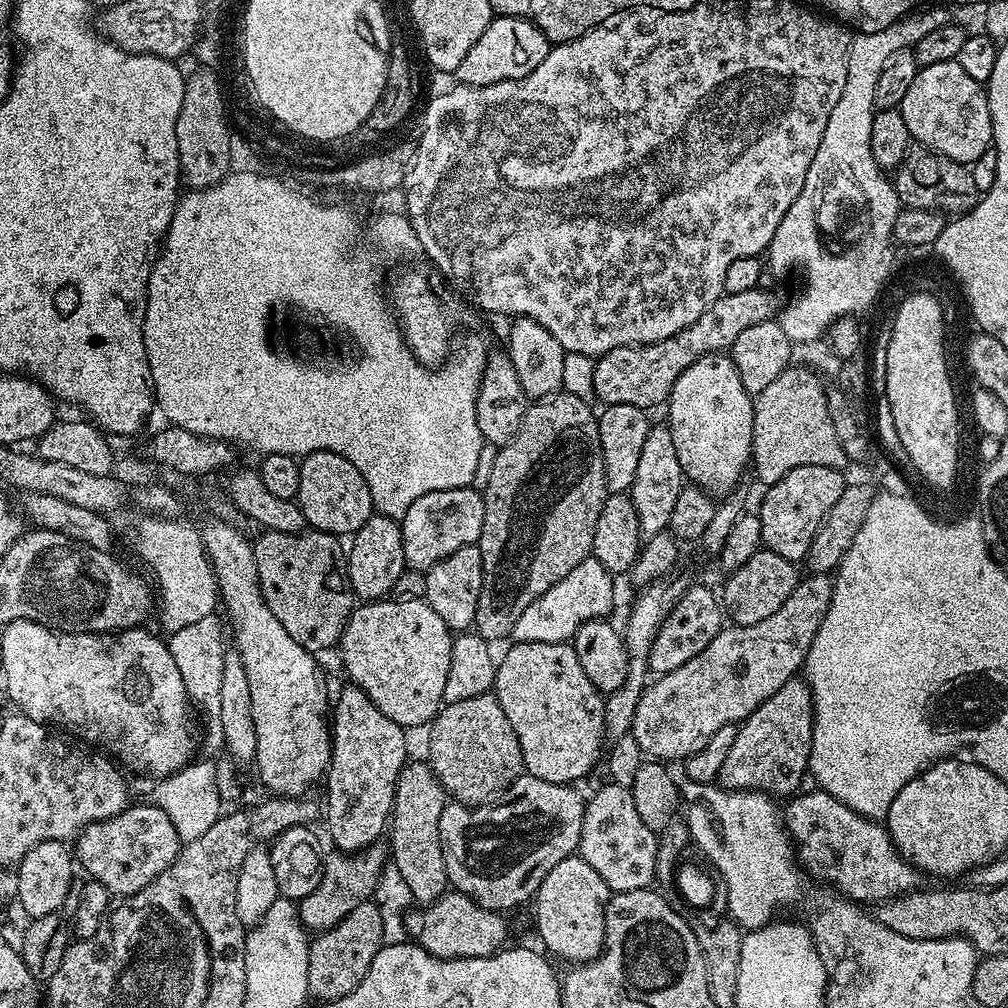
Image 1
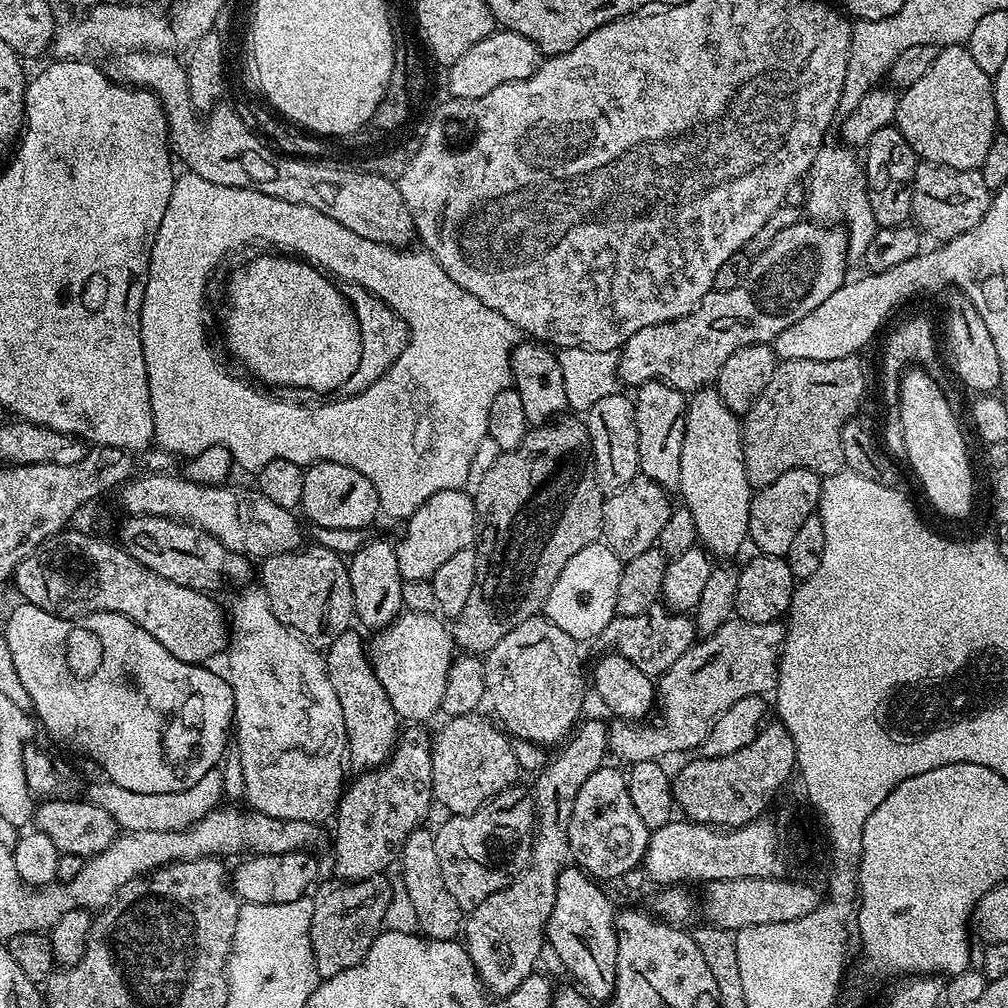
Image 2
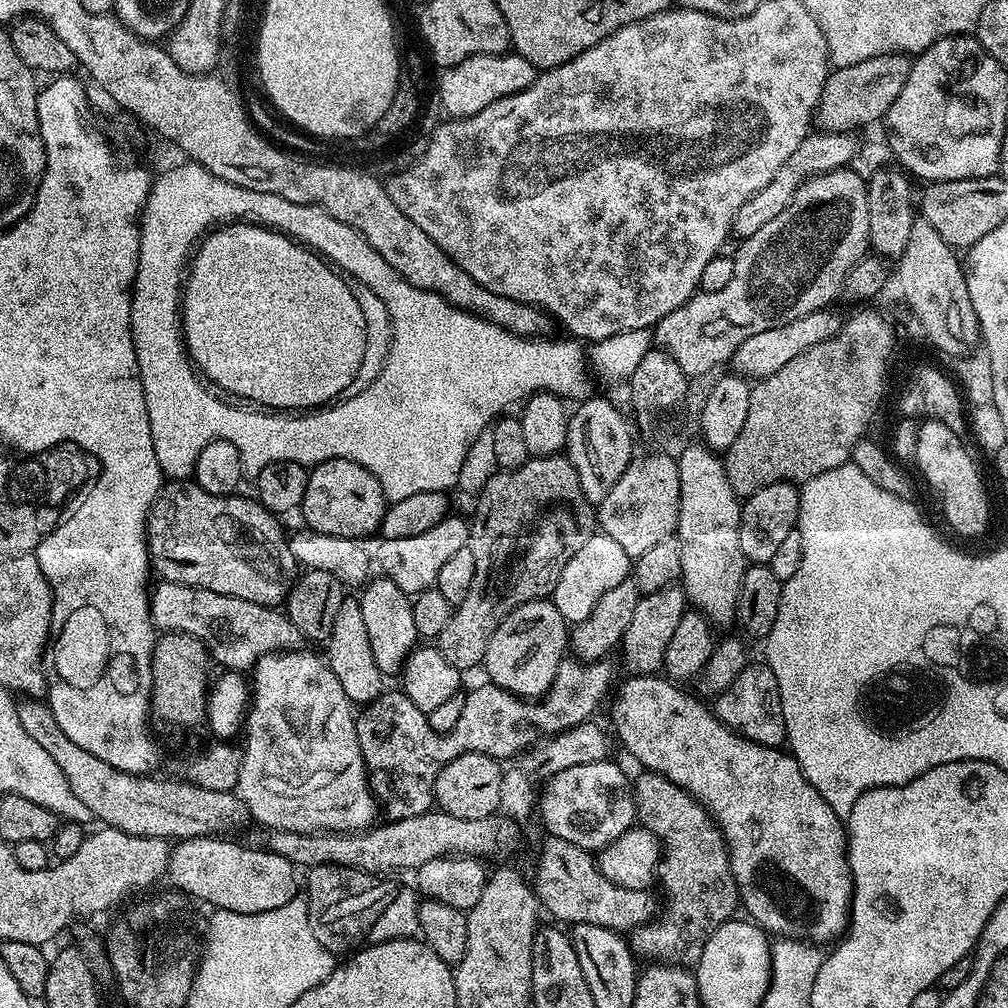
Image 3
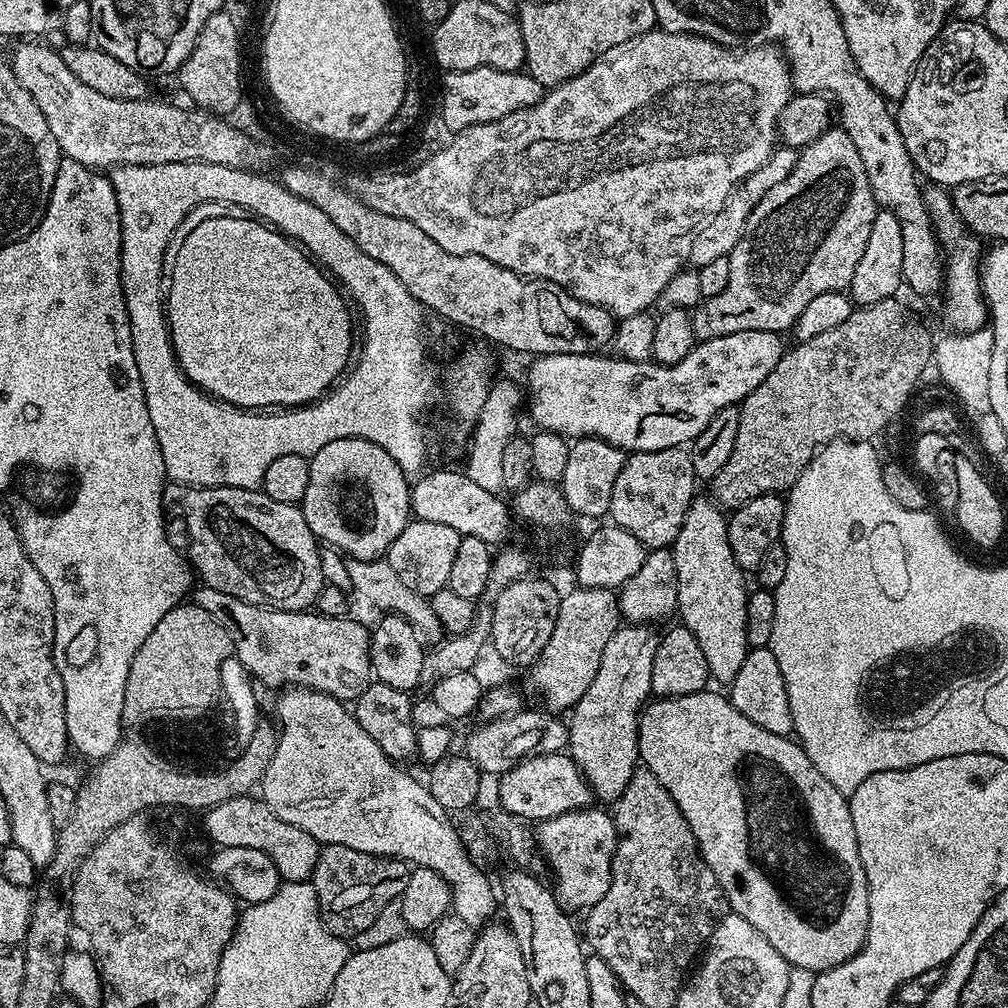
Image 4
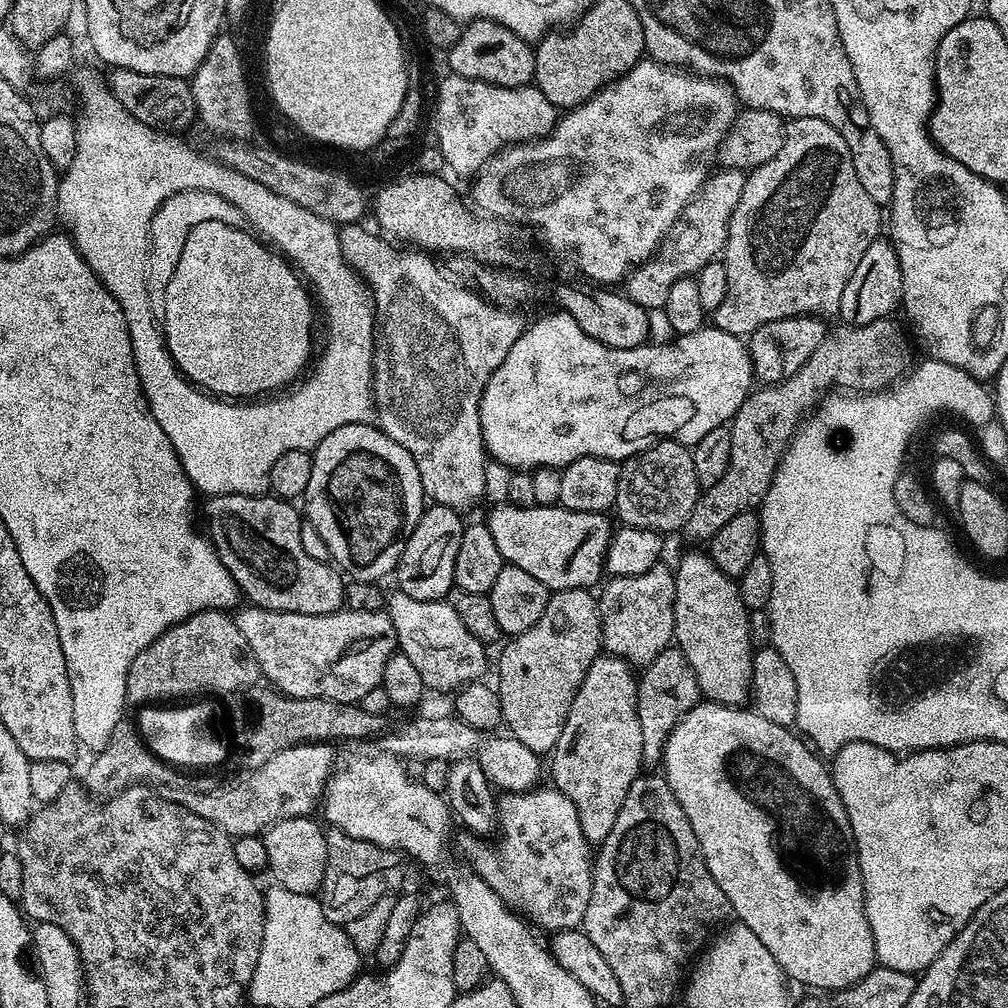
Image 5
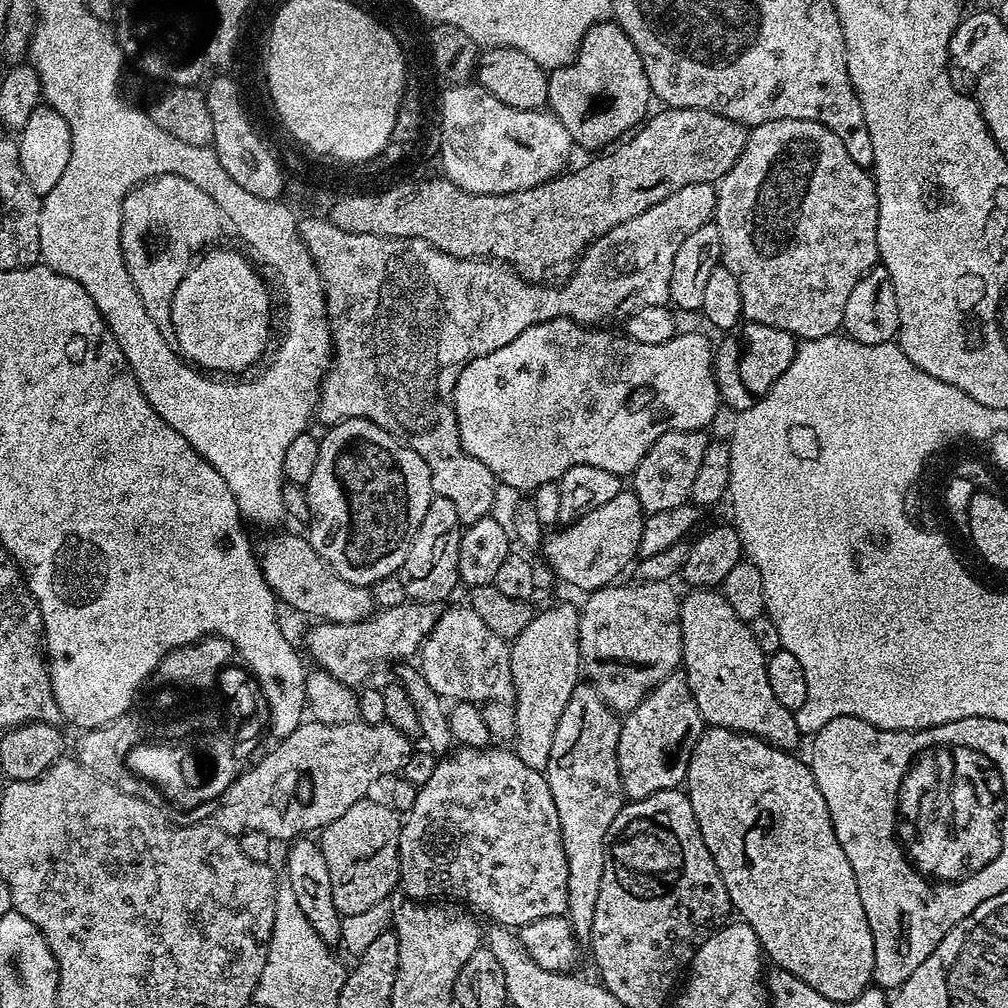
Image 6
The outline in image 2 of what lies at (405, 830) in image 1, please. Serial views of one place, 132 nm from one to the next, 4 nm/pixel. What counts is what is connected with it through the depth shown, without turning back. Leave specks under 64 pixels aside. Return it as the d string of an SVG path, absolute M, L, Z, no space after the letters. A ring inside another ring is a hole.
M427 827L415 828L406 838L403 853L398 861L399 879L406 886L406 894L410 894L414 911L418 917L418 929L430 940L455 940L462 932L462 909L450 890L446 890L446 882L442 882L442 866L438 866L438 850L434 850L435 835L427 832Z

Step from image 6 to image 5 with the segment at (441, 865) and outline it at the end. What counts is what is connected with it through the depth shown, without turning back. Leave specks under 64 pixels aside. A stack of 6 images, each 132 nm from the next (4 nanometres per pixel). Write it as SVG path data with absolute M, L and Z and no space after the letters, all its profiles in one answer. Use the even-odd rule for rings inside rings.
M537 786L530 792L510 792L499 797L500 845L497 848L491 848L487 839L471 834L464 834L460 848L464 851L463 859L468 867L484 879L486 886L490 886L490 890L494 890L494 894L498 894L504 904L527 917L537 929L545 928L548 934L555 934L583 925L586 906L592 893L594 860L590 852L588 856L590 845L582 834L574 802L570 802L570 798L566 798L566 794L562 794L554 786L544 787Z

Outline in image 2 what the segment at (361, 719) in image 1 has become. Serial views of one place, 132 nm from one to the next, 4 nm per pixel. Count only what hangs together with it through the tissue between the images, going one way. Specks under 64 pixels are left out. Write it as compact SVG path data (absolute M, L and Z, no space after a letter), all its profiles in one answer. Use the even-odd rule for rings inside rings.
M356 630L343 632L339 638L326 649L325 664L327 676L333 683L334 694L341 703L342 718L346 725L348 760L358 770L380 767L396 747L399 737L400 719L390 700L386 698L378 676L373 672L371 657L366 642Z

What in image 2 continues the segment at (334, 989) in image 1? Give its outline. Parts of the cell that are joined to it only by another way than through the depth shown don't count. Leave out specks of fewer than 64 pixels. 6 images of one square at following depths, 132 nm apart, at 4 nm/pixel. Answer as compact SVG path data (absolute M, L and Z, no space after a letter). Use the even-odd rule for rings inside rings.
M381 874L365 880L351 882L332 882L329 888L324 888L314 896L314 918L310 926L310 938L312 939L312 953L314 954L314 966L322 978L342 974L342 970L350 970L370 950L372 941L376 939L384 923L386 906L390 906L390 894L393 881L387 880L387 875Z

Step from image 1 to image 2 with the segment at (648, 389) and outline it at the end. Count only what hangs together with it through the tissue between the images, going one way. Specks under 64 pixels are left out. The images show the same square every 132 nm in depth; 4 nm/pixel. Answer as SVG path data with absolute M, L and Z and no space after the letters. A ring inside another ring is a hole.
M820 222L807 223L786 225L765 246L764 253L753 259L750 274L746 274L742 286L734 286L734 290L729 292L707 292L690 314L670 322L646 326L638 330L638 334L633 334L618 350L619 379L631 386L660 380L679 392L695 394L715 381L726 358L730 358L734 350L751 344L772 344L776 336L786 330L786 326L794 326L794 322L798 322L798 318L806 318L814 306L822 306L822 302L826 302L826 298L830 298L830 294L846 282L844 271L850 263L848 233Z

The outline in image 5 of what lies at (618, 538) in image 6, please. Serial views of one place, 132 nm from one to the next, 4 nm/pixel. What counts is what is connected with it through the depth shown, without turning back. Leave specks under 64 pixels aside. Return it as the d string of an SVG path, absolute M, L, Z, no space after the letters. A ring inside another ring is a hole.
M506 503L487 510L486 523L505 564L513 564L518 566L518 570L526 570L526 574L538 578L538 582L542 582L542 586L552 592L575 588L592 590L601 583L600 576L605 575L606 550L614 531L613 521L608 521L609 517L605 513L579 512L554 504L519 508Z

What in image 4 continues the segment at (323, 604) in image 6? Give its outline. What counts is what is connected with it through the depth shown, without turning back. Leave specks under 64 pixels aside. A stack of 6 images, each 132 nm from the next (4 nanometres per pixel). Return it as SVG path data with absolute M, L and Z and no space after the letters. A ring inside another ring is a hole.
M171 482L164 485L164 507L171 515L173 512L176 516L184 516L184 528L188 531L188 552L186 548L186 556L203 587L222 590L222 594L230 594L234 598L244 600L247 604L257 604L263 608L277 608L280 612L303 612L315 605L318 594L325 585L322 562L320 561L322 548L316 535L310 530L310 526L306 526L303 507L286 502L274 502L274 498L270 498L262 490L251 488L185 488L182 484Z

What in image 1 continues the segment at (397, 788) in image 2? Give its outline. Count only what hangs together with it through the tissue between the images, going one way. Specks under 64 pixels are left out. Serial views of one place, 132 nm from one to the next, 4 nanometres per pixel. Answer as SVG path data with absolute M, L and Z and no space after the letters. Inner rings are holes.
M375 842L363 851L351 854L332 850L332 853L329 851L325 855L324 873L318 886L314 886L314 890L310 894L306 894L306 898L299 901L298 904L300 922L309 933L325 932L327 928L332 928L342 918L346 918L346 914L350 914L350 910L354 910L354 906L367 904L375 897L378 878L382 874L385 864L390 860L389 849L385 845L383 848L381 844Z

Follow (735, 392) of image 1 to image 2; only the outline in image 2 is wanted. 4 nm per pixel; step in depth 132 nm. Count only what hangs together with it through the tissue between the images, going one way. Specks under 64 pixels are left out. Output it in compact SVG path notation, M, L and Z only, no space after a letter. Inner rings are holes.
M712 386L700 389L688 400L688 412L684 415L678 495L684 499L681 500L683 507L688 508L694 518L696 539L705 552L716 558L739 554L740 547L748 540L750 502L754 495L754 489L748 483L744 469L744 437L741 417L730 411L726 402L722 402L722 398Z

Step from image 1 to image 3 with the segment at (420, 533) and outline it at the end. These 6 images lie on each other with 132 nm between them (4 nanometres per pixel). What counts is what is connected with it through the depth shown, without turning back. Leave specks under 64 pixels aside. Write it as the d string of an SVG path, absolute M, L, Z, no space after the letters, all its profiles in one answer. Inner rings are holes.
M455 514L445 516L442 522L430 526L426 534L414 534L410 538L390 538L381 539L380 545L374 548L374 560L380 563L380 568L387 579L398 586L398 590L415 594L424 592L427 588L436 586L436 579L442 570L442 565L452 557L457 550L468 547L468 537L470 535L470 524Z

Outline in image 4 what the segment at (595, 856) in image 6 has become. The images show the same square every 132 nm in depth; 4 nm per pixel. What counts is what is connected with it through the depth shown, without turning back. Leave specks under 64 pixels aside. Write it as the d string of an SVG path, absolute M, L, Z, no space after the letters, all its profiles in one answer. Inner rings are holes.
M630 623L617 628L614 638L606 642L606 650L602 650L602 662L598 662L594 682L590 682L586 694L570 710L572 720L567 721L566 752L584 775L597 801L619 800L641 763L638 726L641 709L652 696L650 670L654 670L654 654L660 644L656 630L647 624Z

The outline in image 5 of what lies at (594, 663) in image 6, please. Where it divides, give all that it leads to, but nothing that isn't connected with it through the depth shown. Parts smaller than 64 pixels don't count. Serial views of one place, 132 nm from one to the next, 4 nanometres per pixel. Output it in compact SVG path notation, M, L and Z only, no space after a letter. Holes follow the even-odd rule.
M667 563L655 564L646 574L633 576L613 576L599 589L598 607L600 609L600 638L605 653L621 656L633 666L643 666L654 662L662 650L666 650L674 640L674 578L675 571L667 568Z

